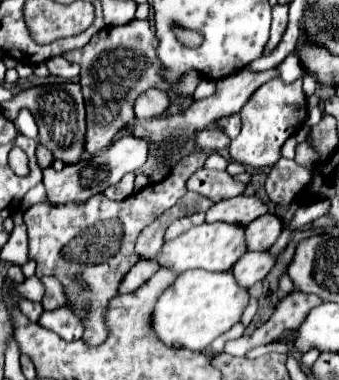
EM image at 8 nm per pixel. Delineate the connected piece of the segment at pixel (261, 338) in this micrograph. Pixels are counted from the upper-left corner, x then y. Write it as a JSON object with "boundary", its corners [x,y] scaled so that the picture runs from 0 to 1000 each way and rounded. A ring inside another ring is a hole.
{"boundary":[[[867,761],[861,771],[850,771],[844,782],[832,782],[814,797],[808,824],[796,829],[796,839],[773,861],[761,861],[732,887],[673,897],[661,924],[678,929],[678,934],[720,939],[726,924],[737,924],[743,913],[791,908],[796,897],[814,897],[832,882],[838,866],[879,866],[903,837],[903,824],[938,797],[944,797],[938,776],[909,776],[909,771]]]}

